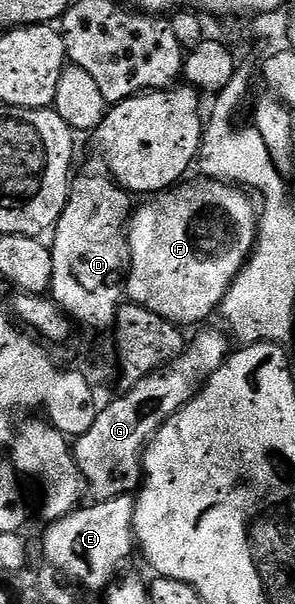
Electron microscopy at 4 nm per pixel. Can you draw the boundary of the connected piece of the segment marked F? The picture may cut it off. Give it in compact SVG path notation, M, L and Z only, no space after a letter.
M199 180L192 182L189 186L185 184L177 185L175 188L153 197L149 206L144 206L133 213L127 227L128 236L128 256L130 265L126 275L126 294L129 299L137 306L144 306L150 312L162 316L168 322L174 322L181 327L188 328L191 322L204 322L212 313L217 313L218 307L228 297L228 291L232 288L232 283L241 277L245 269L244 261L253 257L256 240L258 237L258 221L256 222L256 206L248 199L249 191L247 189L231 185L226 182L217 182L215 180Z

